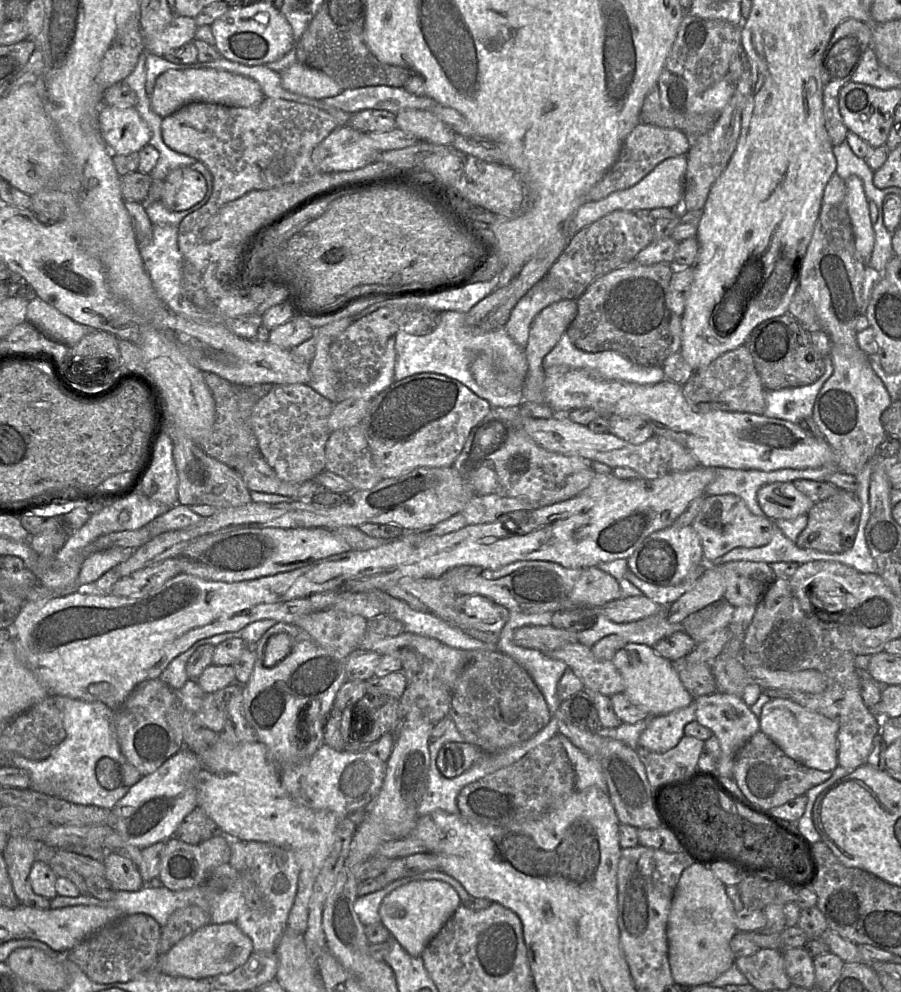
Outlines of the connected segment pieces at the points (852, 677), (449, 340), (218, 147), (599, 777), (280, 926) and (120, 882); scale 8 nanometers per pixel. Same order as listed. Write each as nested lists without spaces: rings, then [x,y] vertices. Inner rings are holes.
[[[792,591],[790,608],[781,610],[774,621],[764,625],[764,639],[756,654],[763,666],[776,670],[796,672],[813,669],[827,679],[827,688],[821,693],[806,693],[795,690],[769,688],[764,691],[773,698],[795,701],[802,706],[825,715],[838,722],[838,765],[848,773],[866,765],[872,750],[874,737],[879,733],[877,717],[862,700],[861,680],[855,666],[855,655],[851,651],[851,635],[846,628],[833,628],[827,623],[806,614]]]
[[[410,311],[406,314],[403,330],[399,330],[395,336],[395,381],[424,372],[442,374],[464,384],[476,395],[488,401],[491,408],[518,407],[523,403],[520,386],[527,373],[524,348],[513,340],[505,327],[483,333],[469,326],[466,316],[467,313],[457,311]],[[489,348],[493,352],[493,358],[499,359],[507,374],[505,386],[498,386],[494,390],[480,386],[470,370],[469,356],[480,350],[489,353]]]
[[[265,97],[260,104],[252,107],[234,107],[234,106],[226,106],[221,104],[210,104],[210,103],[191,103],[181,107],[171,115],[162,118],[162,135],[165,143],[176,152],[191,156],[195,158],[197,161],[203,163],[210,171],[213,179],[212,193],[208,201],[197,210],[189,213],[185,218],[183,218],[183,220],[178,226],[178,246],[180,248],[181,254],[185,254],[188,257],[189,251],[195,252],[195,249],[197,249],[197,247],[199,248],[199,250],[201,250],[202,247],[202,255],[204,256],[204,258],[212,257],[213,263],[210,266],[209,270],[207,271],[207,273],[210,273],[210,276],[214,276],[214,279],[235,279],[235,281],[239,285],[242,285],[242,283],[236,279],[236,269],[235,269],[237,254],[241,243],[235,247],[231,245],[209,245],[201,238],[202,230],[207,226],[211,218],[216,214],[216,212],[219,209],[221,209],[229,202],[241,198],[242,196],[244,196],[245,194],[247,194],[252,190],[272,189],[286,184],[300,183],[302,181],[309,180],[310,178],[312,178],[313,176],[319,173],[325,173],[324,171],[319,171],[315,166],[312,160],[312,151],[333,130],[337,129],[338,127],[347,125],[350,115],[351,113],[336,108],[321,109],[305,103],[299,103],[299,102],[290,101],[281,98]]]
[[[558,734],[576,773],[576,789],[590,787],[607,792],[607,783],[597,762],[574,745],[566,736]]]
[[[229,838],[230,846],[230,860],[228,863],[222,864],[220,866],[228,865],[231,868],[237,870],[237,876],[234,877],[234,882],[231,883],[231,886],[226,886],[226,889],[223,889],[221,892],[217,893],[212,899],[212,911],[211,911],[211,922],[214,924],[223,924],[223,923],[234,923],[236,924],[246,935],[248,935],[253,942],[254,951],[273,953],[276,948],[280,937],[283,932],[286,930],[287,920],[290,913],[290,910],[293,906],[299,878],[299,863],[297,856],[293,850],[285,846],[279,846],[267,842],[260,841],[240,841]]]
[[[113,851],[107,852],[104,863],[110,888],[137,891],[144,886],[138,866],[129,857]]]

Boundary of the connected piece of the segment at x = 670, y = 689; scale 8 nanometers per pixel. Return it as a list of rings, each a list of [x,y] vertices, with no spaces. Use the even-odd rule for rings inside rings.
[[[628,643],[615,654],[613,663],[623,678],[623,693],[650,717],[669,714],[694,702],[694,698],[681,682],[674,662],[660,656],[653,647]]]

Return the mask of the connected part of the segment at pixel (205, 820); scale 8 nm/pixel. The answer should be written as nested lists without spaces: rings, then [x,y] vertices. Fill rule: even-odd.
[[[196,806],[184,818],[175,835],[185,843],[197,845],[210,838],[223,835],[223,832],[199,806]]]

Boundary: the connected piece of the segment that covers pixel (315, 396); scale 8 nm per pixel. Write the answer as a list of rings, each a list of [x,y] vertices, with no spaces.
[[[307,384],[276,385],[255,404],[251,414],[254,435],[263,458],[281,480],[303,483],[315,480],[326,469],[328,419],[334,405]]]

